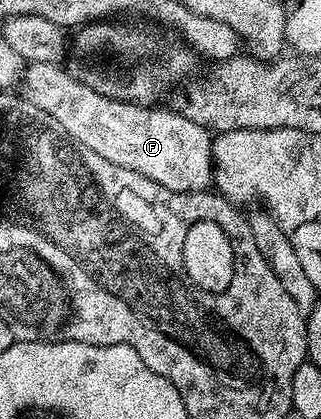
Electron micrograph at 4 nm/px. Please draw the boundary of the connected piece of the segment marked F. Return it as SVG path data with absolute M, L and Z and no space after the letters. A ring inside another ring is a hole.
M57 63L30 64L25 71L25 98L53 117L69 138L93 149L93 153L101 153L113 165L133 169L157 181L157 185L165 185L165 189L205 191L212 186L212 132L189 121L178 110L165 111L161 105L142 107L105 97L82 78L74 79L65 68Z

